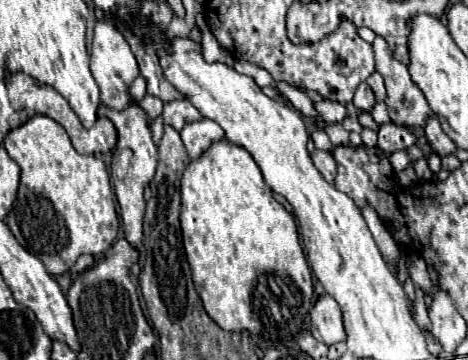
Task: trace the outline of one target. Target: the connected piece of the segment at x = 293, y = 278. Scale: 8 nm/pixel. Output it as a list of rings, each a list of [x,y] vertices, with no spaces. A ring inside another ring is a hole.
[[[219,140],[213,142],[207,152],[203,152],[197,160],[193,160],[181,178],[181,234],[183,234],[183,248],[185,248],[185,256],[187,262],[191,266],[193,272],[193,282],[195,282],[195,290],[199,292],[203,306],[207,310],[207,314],[223,328],[223,330],[249,330],[251,334],[261,334],[267,340],[271,340],[273,344],[293,344],[293,336],[301,330],[303,320],[311,308],[311,298],[313,298],[313,286],[311,286],[311,270],[307,266],[303,248],[299,244],[299,234],[297,234],[297,226],[295,226],[295,218],[273,198],[273,190],[265,184],[263,174],[257,166],[257,162],[253,160],[253,156],[243,148],[243,146],[235,146],[227,140]]]

